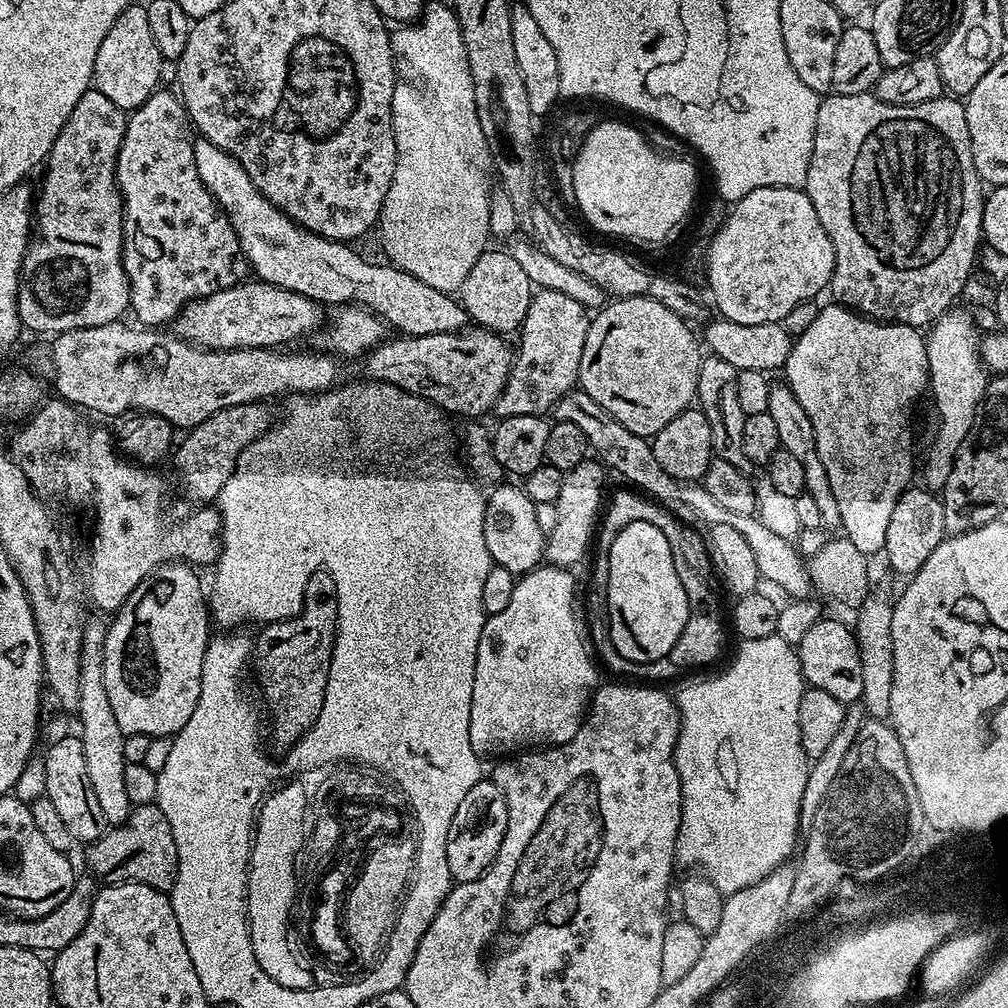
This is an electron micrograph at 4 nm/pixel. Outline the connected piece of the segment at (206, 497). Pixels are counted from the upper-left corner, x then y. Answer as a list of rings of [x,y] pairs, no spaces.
[[[264,402],[230,406],[226,410],[218,410],[218,414],[210,414],[210,418],[206,418],[206,422],[187,429],[185,436],[188,437],[181,444],[179,441],[174,448],[176,472],[180,475],[180,488],[184,491],[186,499],[204,500],[200,502],[215,501],[216,496],[222,490],[222,486],[226,484],[226,478],[230,478],[230,474],[234,470],[236,460],[242,454],[242,450],[273,428],[274,419],[272,420],[272,412],[268,407],[269,405]]]

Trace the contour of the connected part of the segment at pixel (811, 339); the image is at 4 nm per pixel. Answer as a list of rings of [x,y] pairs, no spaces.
[[[835,302],[829,303],[829,308],[821,307],[814,322],[807,327],[806,332],[795,337],[792,352],[782,369],[783,379],[794,390],[798,402],[802,402],[802,410],[810,414],[810,422],[814,426],[814,438],[818,458],[822,458],[822,466],[826,466],[826,478],[830,478],[830,490],[834,490],[834,499],[838,501],[840,528],[843,535],[868,558],[883,553],[886,542],[886,529],[890,527],[890,518],[894,518],[894,506],[903,492],[907,492],[912,480],[912,407],[920,400],[920,395],[929,391],[928,358],[925,337],[921,329],[912,328],[909,324],[893,324],[881,322],[860,315],[850,308],[845,308]]]

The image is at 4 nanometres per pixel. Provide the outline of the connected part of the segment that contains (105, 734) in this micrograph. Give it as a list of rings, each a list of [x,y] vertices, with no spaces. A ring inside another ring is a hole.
[[[92,620],[84,624],[82,634],[82,654],[80,655],[80,673],[78,674],[78,706],[75,715],[80,716],[78,735],[82,741],[82,754],[86,754],[86,774],[90,778],[90,786],[94,795],[98,797],[98,806],[102,806],[102,814],[109,825],[115,826],[124,823],[134,811],[130,798],[126,798],[126,784],[122,782],[124,773],[124,732],[114,718],[114,710],[110,710],[110,698],[106,698],[104,685],[104,643],[108,633],[108,624],[105,621]]]

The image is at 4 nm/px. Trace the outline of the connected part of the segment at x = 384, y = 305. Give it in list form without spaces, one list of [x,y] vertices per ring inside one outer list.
[[[203,138],[193,143],[192,149],[194,162],[198,166],[198,178],[202,178],[206,190],[215,198],[221,213],[232,223],[232,229],[240,243],[240,255],[245,261],[248,259],[249,266],[256,271],[253,272],[255,279],[264,280],[267,284],[273,284],[282,290],[302,294],[320,306],[326,306],[326,304],[363,306],[381,317],[389,329],[397,328],[397,333],[406,336],[446,334],[469,327],[468,312],[455,295],[434,290],[434,286],[426,286],[426,282],[414,278],[409,272],[403,272],[401,268],[389,266],[387,263],[370,264],[352,249],[351,243],[327,240],[306,231],[305,228],[297,226],[282,210],[275,208],[261,194],[258,186],[250,182],[250,176],[246,174],[246,170],[242,170],[242,166],[233,156],[226,154],[218,146]]]

